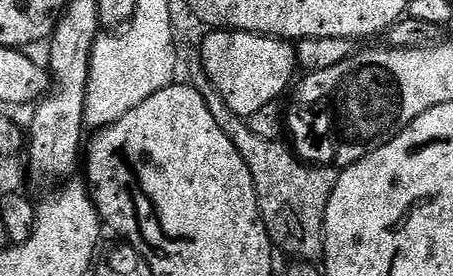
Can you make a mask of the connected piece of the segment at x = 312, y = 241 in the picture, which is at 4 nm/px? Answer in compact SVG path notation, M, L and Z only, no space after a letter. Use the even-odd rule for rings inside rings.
M199 76L196 88L208 103L208 111L216 118L216 123L224 127L224 131L236 143L240 155L248 163L252 171L254 186L258 191L259 206L263 213L263 220L270 232L270 238L279 250L284 247L296 247L291 256L301 259L304 255L322 257L322 241L318 231L323 228L325 209L330 196L338 182L338 173L330 167L311 167L303 163L289 148L287 150L278 141L269 141L258 133L249 129L247 122L238 117L228 107L228 103L220 95L209 77ZM302 237L302 241L298 241Z

